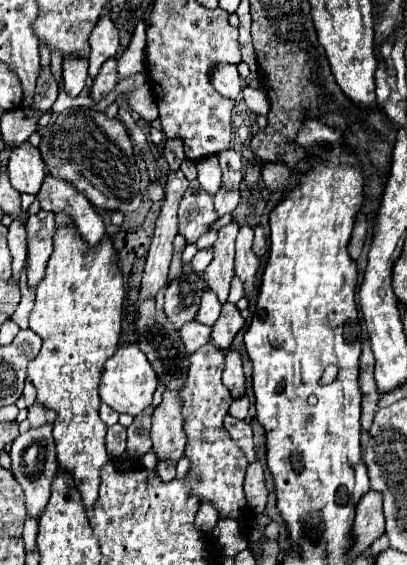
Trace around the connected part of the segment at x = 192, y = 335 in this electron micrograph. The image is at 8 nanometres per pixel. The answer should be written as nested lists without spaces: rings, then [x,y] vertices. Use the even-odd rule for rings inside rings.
[[[186,323],[186,325],[182,325],[180,327],[180,337],[182,337],[186,353],[192,353],[198,347],[206,345],[208,339],[210,339],[210,331],[212,329],[208,325],[202,325],[202,323]]]

